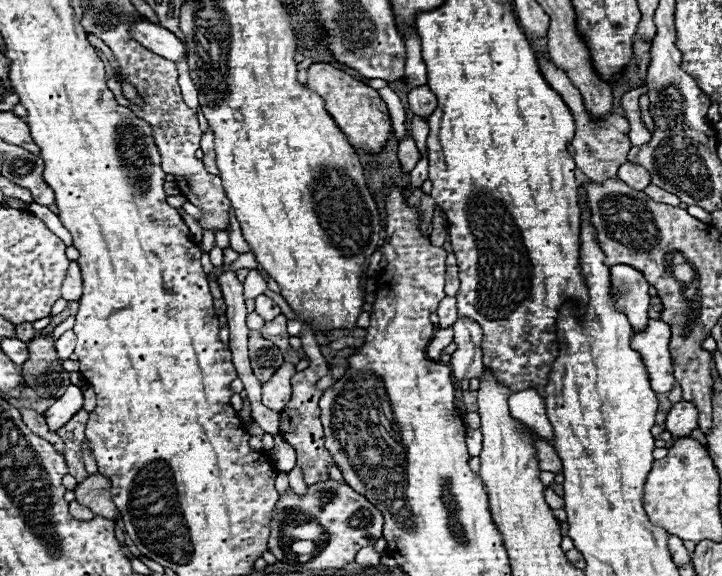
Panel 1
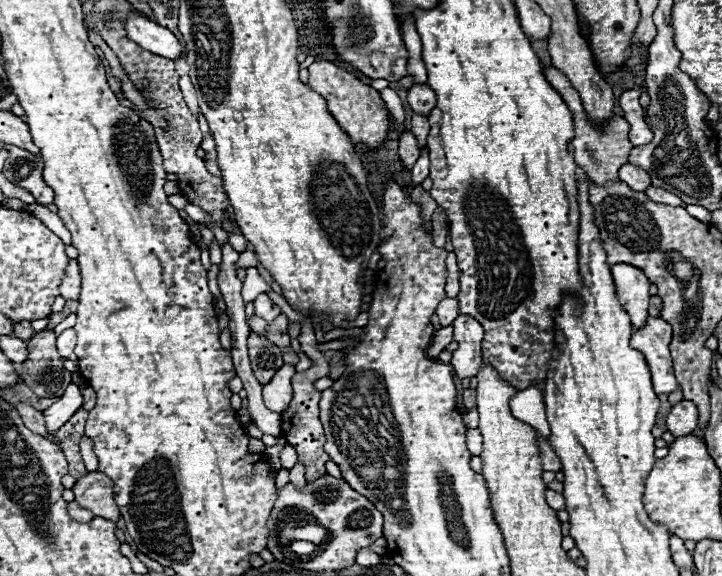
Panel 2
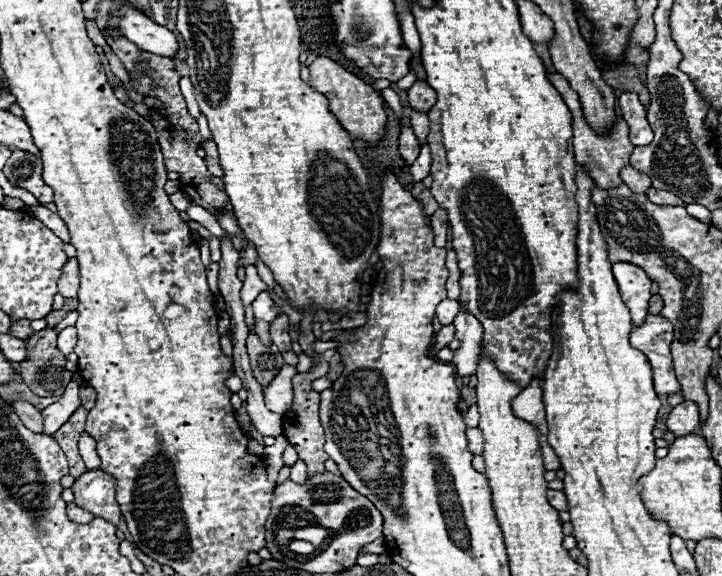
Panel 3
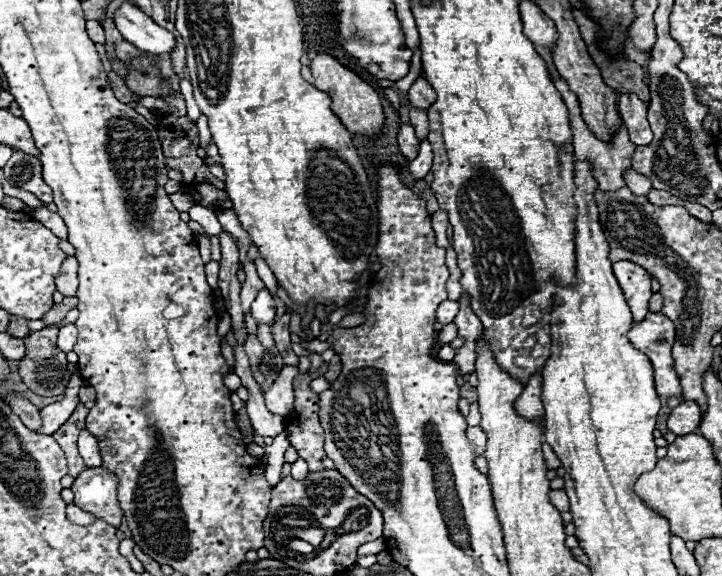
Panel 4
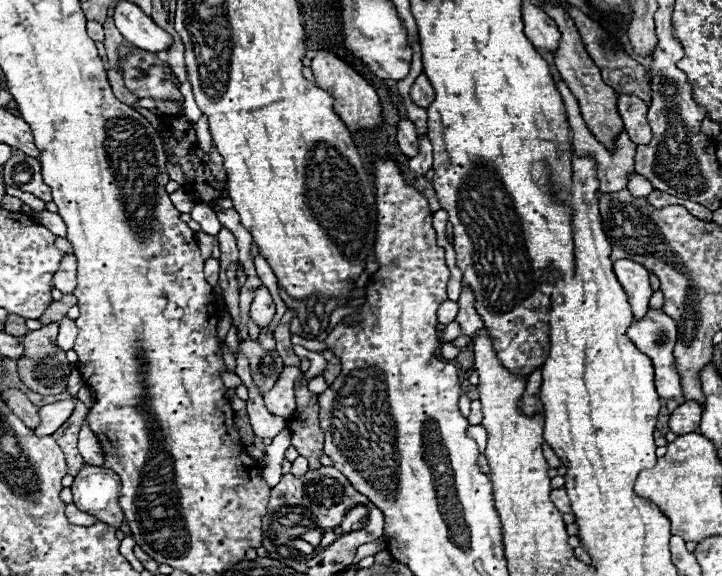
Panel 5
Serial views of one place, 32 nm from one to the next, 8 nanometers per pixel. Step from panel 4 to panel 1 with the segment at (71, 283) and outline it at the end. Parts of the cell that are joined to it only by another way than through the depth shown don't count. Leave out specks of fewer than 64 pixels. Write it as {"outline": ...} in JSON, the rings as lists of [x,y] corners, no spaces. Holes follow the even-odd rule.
{"outline":[[[70,262],[66,280],[62,284],[62,298],[68,302],[78,302],[82,298],[82,278],[80,278],[80,268],[76,262]]]}

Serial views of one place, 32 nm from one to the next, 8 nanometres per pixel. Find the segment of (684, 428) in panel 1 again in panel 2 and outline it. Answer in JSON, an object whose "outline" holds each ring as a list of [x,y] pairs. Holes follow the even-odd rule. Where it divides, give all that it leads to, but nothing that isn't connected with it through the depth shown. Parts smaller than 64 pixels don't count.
{"outline":[[[688,400],[678,402],[670,410],[670,414],[666,418],[666,426],[668,426],[668,432],[672,432],[676,438],[692,434],[692,430],[696,430],[696,426],[698,426],[696,406],[692,402],[688,402]]]}

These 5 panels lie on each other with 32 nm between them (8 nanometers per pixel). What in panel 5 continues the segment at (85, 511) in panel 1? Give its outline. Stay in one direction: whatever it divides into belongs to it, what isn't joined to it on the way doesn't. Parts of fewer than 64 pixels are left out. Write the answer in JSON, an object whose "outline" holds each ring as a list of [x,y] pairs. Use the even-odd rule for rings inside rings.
{"outline":[[[68,504],[68,506],[66,506],[66,518],[68,518],[70,522],[78,524],[78,526],[90,526],[90,524],[96,522],[94,516],[90,516],[90,514],[78,510],[74,504]]]}

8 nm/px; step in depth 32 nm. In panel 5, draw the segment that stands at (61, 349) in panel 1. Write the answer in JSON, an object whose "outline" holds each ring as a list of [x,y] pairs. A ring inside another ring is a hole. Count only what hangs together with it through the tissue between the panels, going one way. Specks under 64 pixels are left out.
{"outline":[[[62,318],[62,322],[60,322],[60,334],[58,334],[58,346],[60,346],[64,352],[72,350],[74,340],[76,340],[76,332],[78,332],[78,330],[76,330],[74,322],[68,320],[68,318]]]}

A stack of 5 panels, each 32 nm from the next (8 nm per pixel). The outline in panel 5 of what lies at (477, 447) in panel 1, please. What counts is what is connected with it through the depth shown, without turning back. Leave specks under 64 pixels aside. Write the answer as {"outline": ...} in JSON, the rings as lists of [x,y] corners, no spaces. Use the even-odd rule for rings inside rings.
{"outline":[[[470,426],[468,428],[468,436],[478,444],[478,450],[482,454],[484,448],[486,448],[486,430],[482,426]]]}

